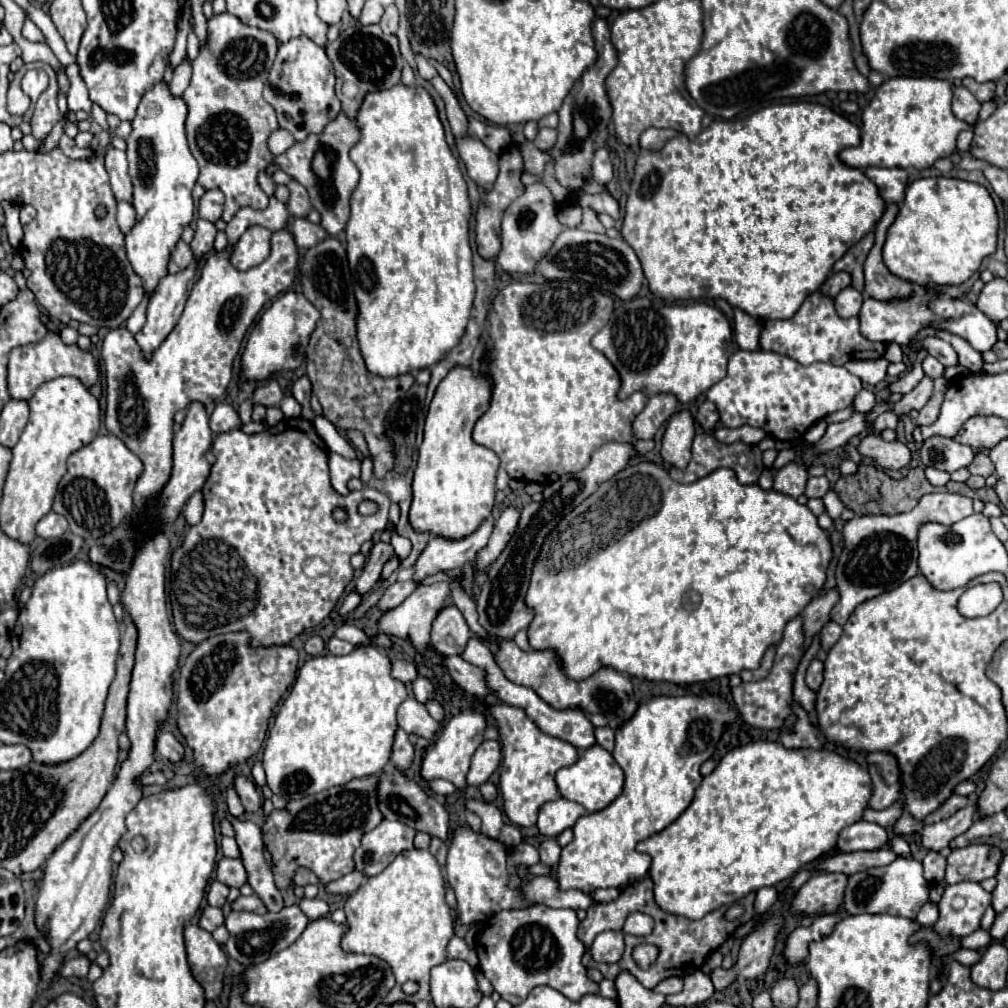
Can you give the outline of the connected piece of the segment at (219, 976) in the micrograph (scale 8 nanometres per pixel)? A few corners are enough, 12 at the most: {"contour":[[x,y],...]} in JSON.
{"contour":[[184,927],[188,965],[206,999],[222,993],[226,955],[212,933]]}

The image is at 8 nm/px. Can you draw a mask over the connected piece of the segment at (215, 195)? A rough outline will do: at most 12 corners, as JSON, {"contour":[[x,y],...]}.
{"contour":[[210,189],[202,195],[198,213],[218,221],[224,209],[224,193]]}

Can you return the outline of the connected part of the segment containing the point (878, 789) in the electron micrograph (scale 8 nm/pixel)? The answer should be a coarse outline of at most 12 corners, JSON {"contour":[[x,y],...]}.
{"contour":[[886,751],[866,761],[874,781],[870,807],[886,809],[902,791],[898,761]]}

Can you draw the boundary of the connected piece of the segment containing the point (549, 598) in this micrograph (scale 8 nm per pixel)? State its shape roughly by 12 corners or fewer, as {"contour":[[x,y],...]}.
{"contour":[[634,461],[534,565],[532,649],[758,669],[832,543],[726,467]]}

